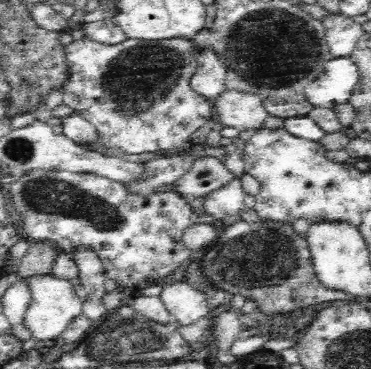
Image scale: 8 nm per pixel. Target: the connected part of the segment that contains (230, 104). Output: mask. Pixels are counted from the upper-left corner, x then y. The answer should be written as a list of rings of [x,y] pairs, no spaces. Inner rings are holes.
[[[226,89],[213,104],[221,124],[239,132],[261,130],[270,115],[259,96],[237,90]]]

